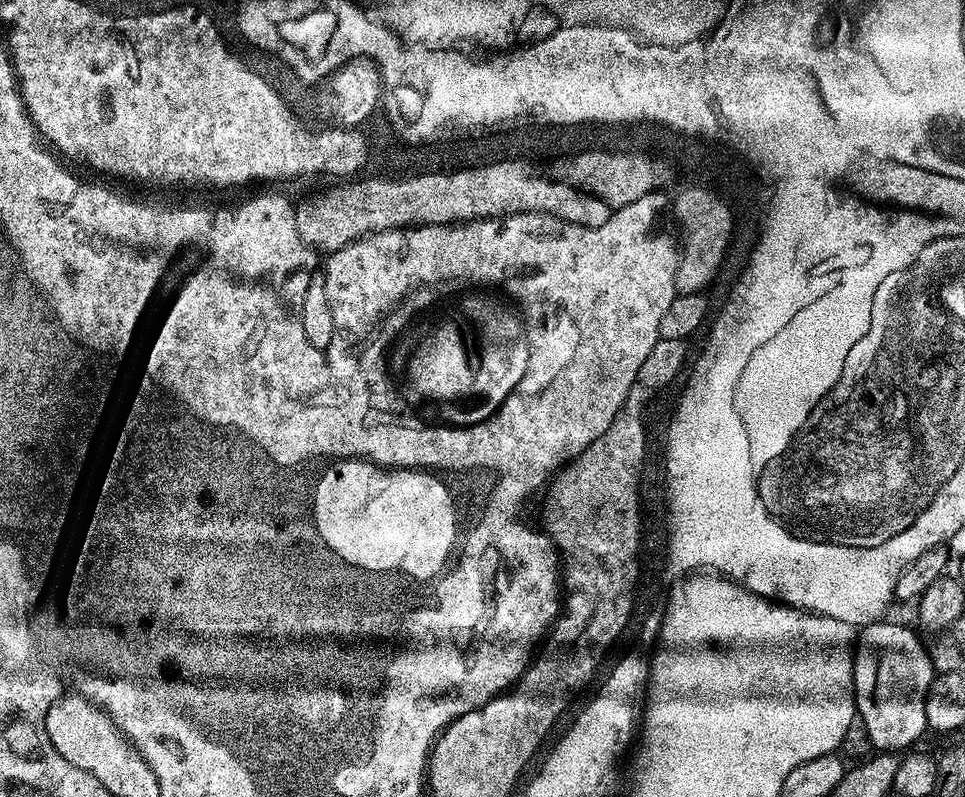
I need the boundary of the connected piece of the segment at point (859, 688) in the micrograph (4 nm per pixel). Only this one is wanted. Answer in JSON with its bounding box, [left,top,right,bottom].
[854,623,934,754]

